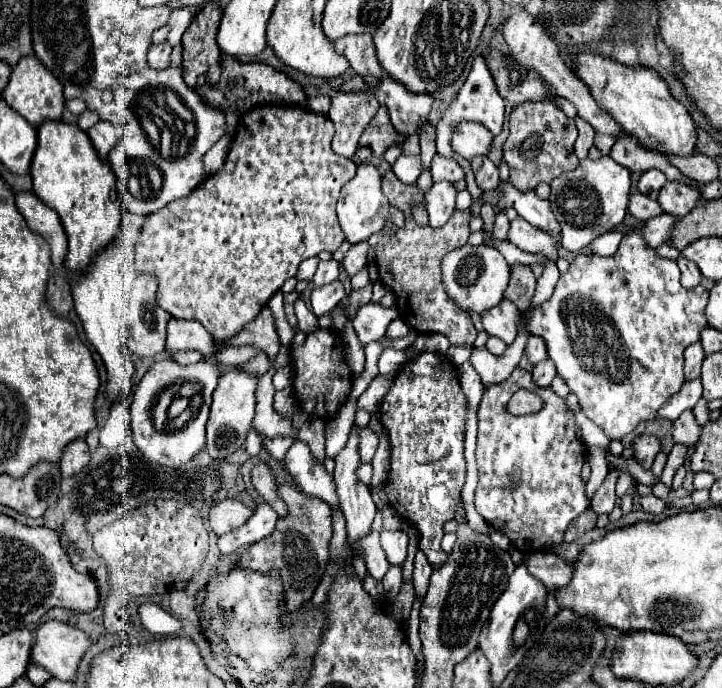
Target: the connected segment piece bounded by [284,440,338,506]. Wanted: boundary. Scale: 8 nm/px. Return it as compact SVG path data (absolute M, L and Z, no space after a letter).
M294 440L294 444L290 446L290 450L286 454L284 470L290 476L294 476L298 486L308 496L320 498L320 500L328 502L330 506L338 506L334 480L330 474L326 474L324 464L318 458L314 458L314 454L310 452L310 446L306 442Z

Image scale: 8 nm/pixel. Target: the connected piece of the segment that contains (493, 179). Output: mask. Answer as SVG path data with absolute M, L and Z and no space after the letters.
M478 156L472 160L472 170L476 174L476 184L480 190L494 190L500 184L500 176L498 176L498 166L486 158L486 156Z

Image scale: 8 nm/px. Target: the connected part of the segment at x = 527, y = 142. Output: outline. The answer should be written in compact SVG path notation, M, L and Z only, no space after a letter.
M524 102L510 114L510 136L504 144L504 160L510 166L510 182L516 190L534 190L540 182L552 182L556 176L578 166L574 142L578 130L572 118L566 118L552 102Z

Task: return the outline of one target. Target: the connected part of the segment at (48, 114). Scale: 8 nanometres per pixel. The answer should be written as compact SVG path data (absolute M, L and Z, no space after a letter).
M30 56L20 58L20 62L14 66L14 70L10 74L10 82L4 88L2 98L12 110L16 110L22 118L26 118L34 128L38 128L42 122L62 120L62 112L64 112L62 84L50 70L46 70L40 64L38 58L30 58Z

